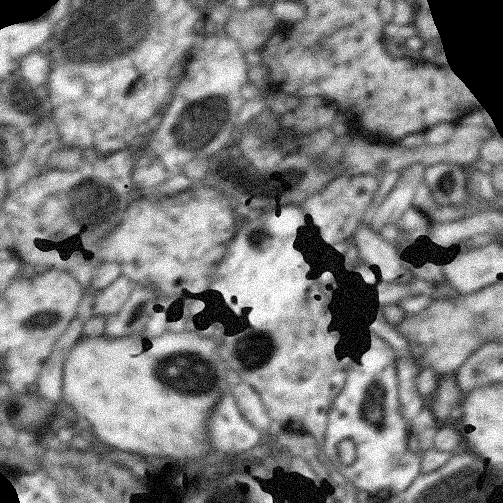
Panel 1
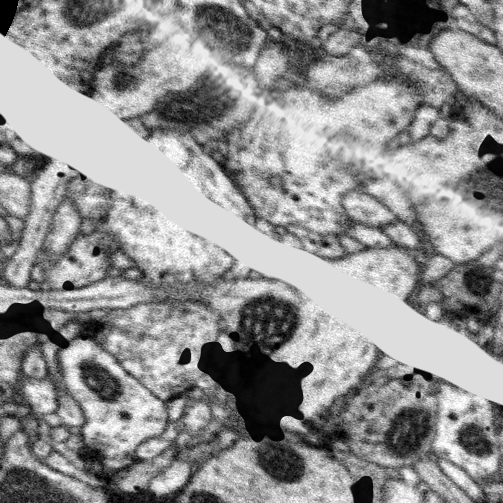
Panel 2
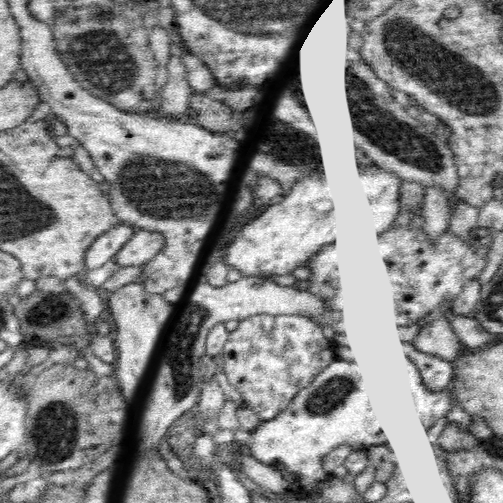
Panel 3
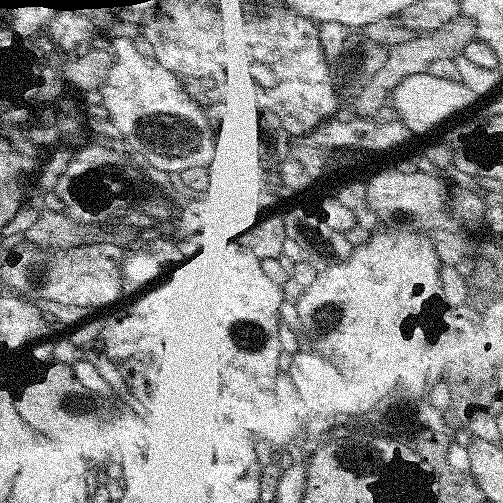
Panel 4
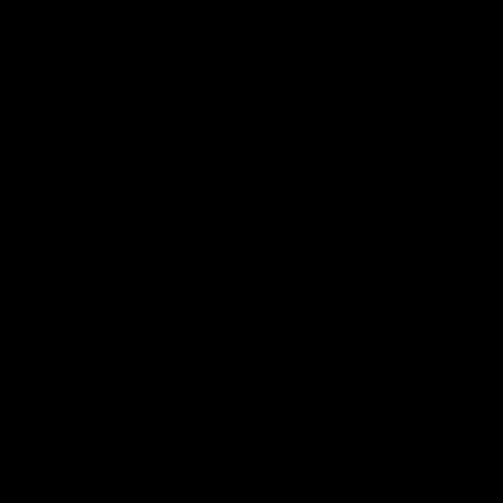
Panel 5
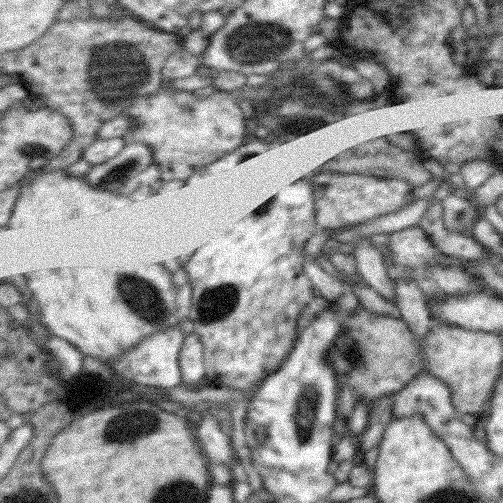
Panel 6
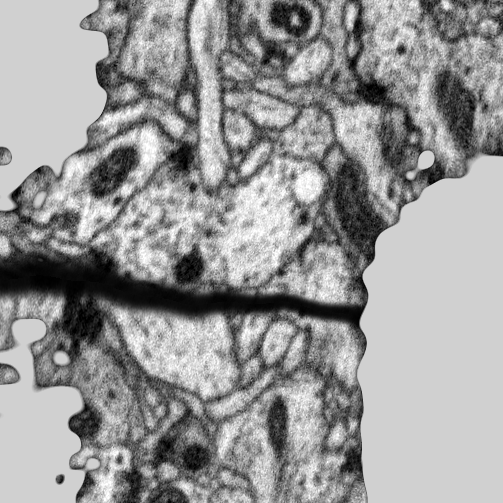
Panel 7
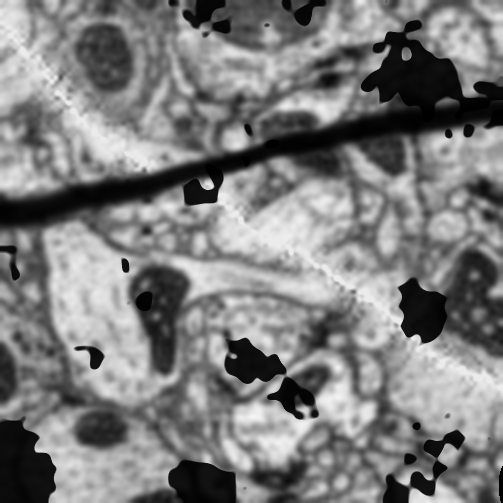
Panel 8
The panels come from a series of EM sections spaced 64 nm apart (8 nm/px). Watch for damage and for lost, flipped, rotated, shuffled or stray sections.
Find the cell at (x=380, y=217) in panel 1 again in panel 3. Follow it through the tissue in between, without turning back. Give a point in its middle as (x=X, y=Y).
(x=498, y=216)

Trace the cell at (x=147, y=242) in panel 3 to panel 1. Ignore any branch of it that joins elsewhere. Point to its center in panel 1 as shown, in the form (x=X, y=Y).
(x=111, y=300)

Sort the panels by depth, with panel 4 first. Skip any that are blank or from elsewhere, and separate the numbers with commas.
4, 6, 1, 7, 2, 8, 3

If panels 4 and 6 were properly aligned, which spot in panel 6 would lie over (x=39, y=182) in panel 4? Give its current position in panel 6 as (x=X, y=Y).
(x=390, y=84)

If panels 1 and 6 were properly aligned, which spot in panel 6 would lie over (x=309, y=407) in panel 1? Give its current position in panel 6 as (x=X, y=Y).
(x=244, y=373)

